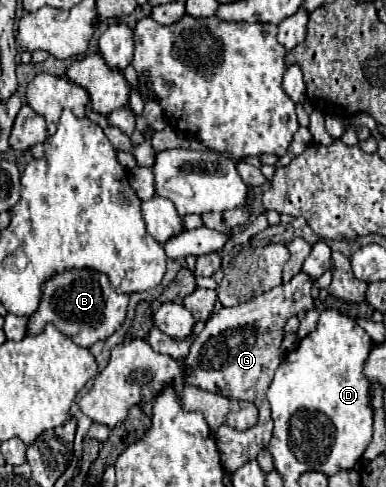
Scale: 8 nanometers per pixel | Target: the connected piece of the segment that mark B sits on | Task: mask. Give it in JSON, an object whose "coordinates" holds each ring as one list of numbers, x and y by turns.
{"coordinates":[[65,270,61,274,55,274,49,282,45,282,43,294,41,294,41,304,39,304,37,312,33,316,29,316,29,334,39,334,45,328,47,322,53,322,63,334,69,334,69,338,73,338,79,346,89,348,97,340,107,340,123,324,127,304,129,304,129,296,117,294,111,288,109,280,101,272,95,272,95,270]]}

